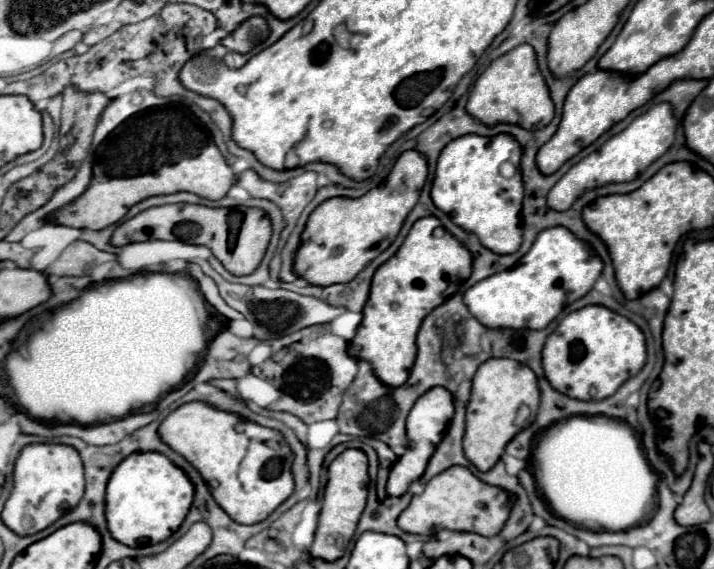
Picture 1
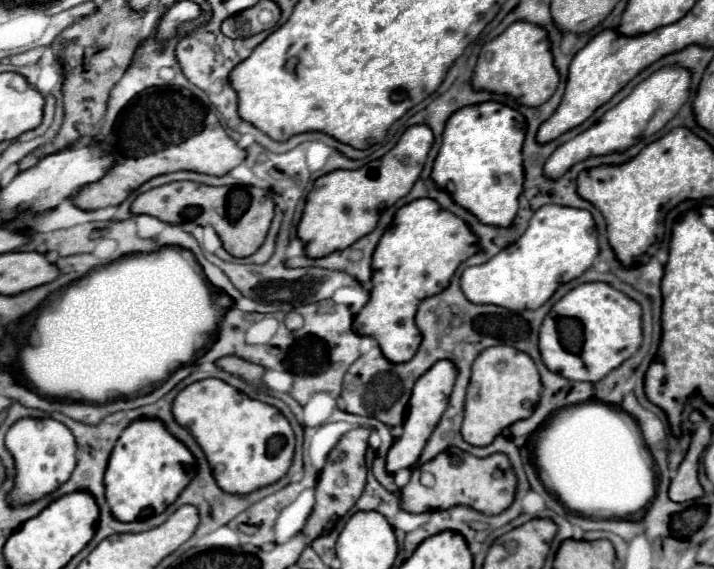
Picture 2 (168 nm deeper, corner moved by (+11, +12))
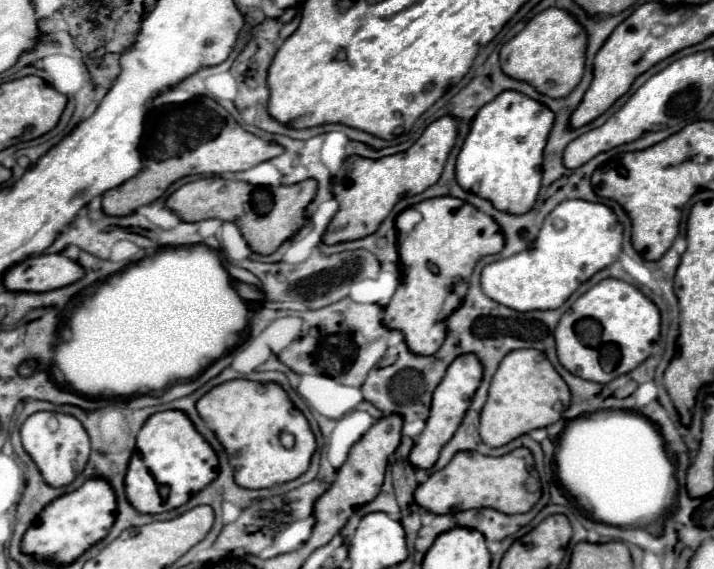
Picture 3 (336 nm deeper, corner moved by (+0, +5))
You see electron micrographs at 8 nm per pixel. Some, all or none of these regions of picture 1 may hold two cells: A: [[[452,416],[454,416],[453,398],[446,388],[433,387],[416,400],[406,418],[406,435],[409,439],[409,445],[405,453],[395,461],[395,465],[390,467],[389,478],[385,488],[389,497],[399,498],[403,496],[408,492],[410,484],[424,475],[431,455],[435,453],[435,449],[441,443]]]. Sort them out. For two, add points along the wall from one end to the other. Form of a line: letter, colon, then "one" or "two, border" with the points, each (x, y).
A: one

